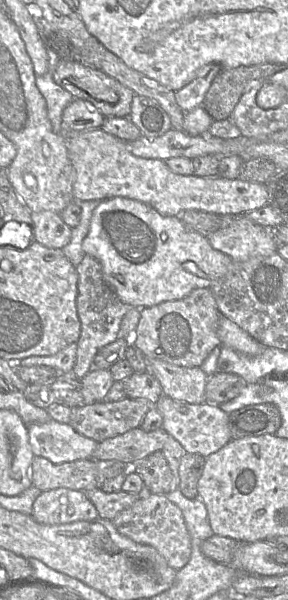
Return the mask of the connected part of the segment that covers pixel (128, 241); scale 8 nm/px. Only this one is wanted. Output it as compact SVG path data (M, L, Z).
M123 197L103 200L94 209L82 249L85 255L100 262L105 281L121 301L139 309L183 299L198 288L211 288L227 274L233 262L228 255L213 249L207 237L189 229L179 217L164 216L145 203Z

